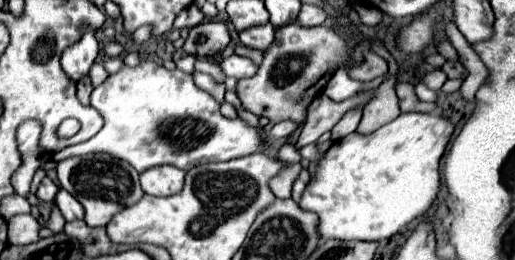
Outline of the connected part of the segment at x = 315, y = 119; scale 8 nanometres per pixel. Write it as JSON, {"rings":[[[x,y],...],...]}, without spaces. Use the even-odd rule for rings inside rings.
{"rings":[[[366,92],[366,94],[360,94],[360,96],[346,98],[342,102],[332,102],[328,96],[320,94],[312,102],[312,106],[308,108],[308,116],[306,116],[306,122],[302,126],[302,132],[300,132],[296,148],[306,146],[306,144],[314,144],[324,132],[332,130],[332,126],[338,122],[338,118],[344,112],[348,112],[354,106],[362,106],[364,102],[372,100],[372,96],[374,96],[372,92]]]}

